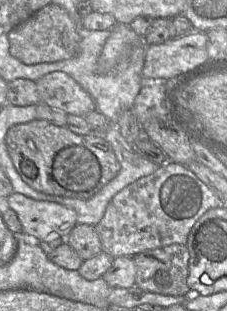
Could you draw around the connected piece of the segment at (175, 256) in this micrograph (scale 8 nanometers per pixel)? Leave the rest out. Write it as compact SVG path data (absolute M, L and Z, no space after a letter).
M171 244L133 257L136 286L143 292L161 295L192 295L188 286L189 251L186 245Z

